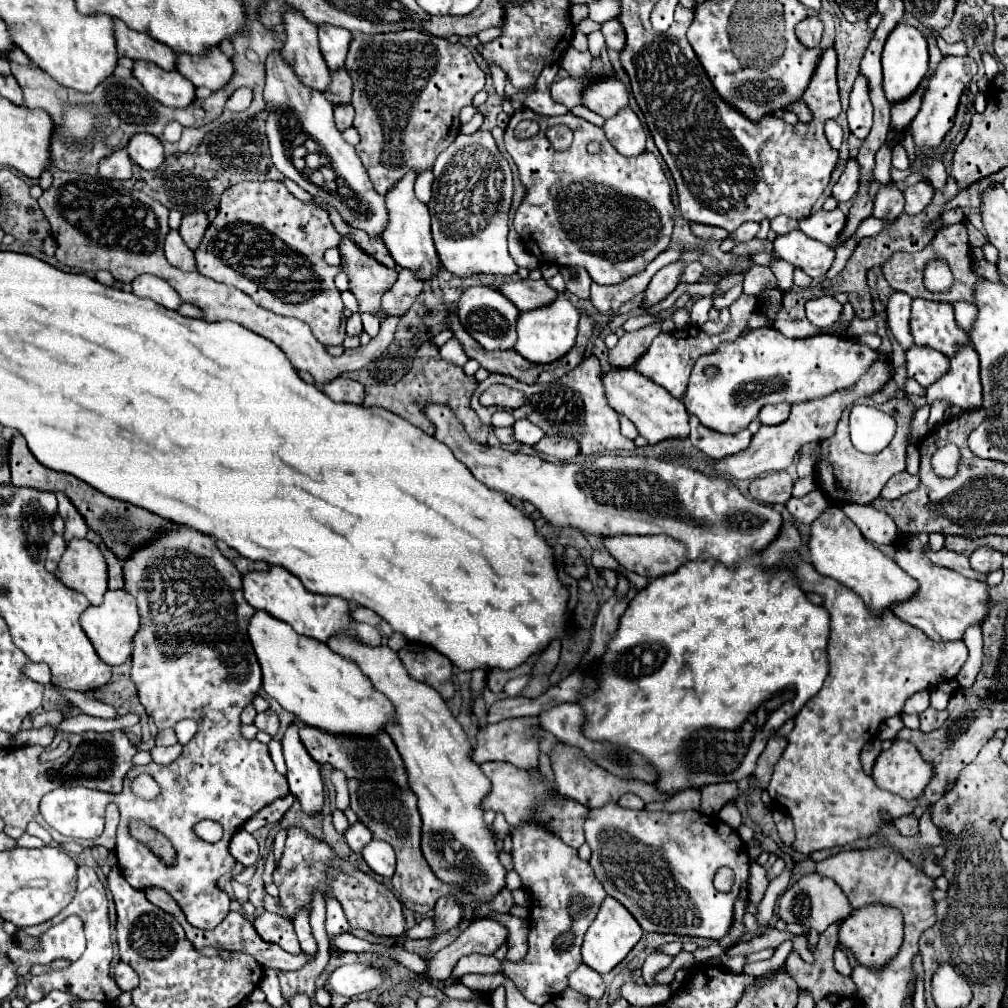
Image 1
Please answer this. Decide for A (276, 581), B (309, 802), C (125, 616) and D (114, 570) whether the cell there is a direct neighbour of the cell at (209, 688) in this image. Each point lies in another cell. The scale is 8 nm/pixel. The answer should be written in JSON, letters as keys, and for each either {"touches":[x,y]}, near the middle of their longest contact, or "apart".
{"A":{"touches":[245,597]},"B":{"touches":[287,783]},"C":{"touches":[138,618]},"D":{"touches":[122,572]}}

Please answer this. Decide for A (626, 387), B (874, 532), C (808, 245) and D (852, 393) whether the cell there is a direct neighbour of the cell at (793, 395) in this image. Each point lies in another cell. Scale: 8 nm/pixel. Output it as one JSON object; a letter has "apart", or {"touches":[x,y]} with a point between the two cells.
{"A":{"touches":[685,406]},"B":"apart","C":"apart","D":{"touches":[840,389]}}

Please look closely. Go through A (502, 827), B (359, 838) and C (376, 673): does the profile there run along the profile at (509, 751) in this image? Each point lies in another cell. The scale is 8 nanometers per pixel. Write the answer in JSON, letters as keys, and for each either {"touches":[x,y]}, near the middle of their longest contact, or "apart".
{"A":"apart","B":"apart","C":{"touches":[471,758]}}

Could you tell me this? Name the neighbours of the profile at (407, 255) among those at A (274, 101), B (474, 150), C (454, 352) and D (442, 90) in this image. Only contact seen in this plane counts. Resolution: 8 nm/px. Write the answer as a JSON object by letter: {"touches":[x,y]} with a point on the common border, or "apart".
{"A":{"touches":[387,215]},"B":{"touches":[432,235]},"C":"apart","D":{"touches":[399,179]}}

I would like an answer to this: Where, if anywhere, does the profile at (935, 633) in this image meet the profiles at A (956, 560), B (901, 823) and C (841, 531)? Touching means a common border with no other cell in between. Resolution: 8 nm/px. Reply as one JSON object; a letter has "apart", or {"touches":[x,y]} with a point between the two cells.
{"A":{"touches":[951,569]},"B":"apart","C":{"touches":[910,576]}}

